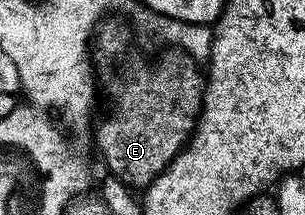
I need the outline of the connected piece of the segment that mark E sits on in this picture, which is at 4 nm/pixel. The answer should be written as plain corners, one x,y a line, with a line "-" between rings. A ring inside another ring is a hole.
106,19
99,24
96,36
92,41
92,69
96,74
99,86
106,88
106,97
110,100
110,110
106,118
98,125
94,137
98,140
98,149
102,152
105,168
114,174
123,185
129,187
145,187
151,185
176,159
180,150
186,148
194,129
198,125
198,117
202,113
202,91
204,73
199,62
177,47
167,48
151,65
138,61
134,54
134,45
130,42
129,24
121,25
118,21

